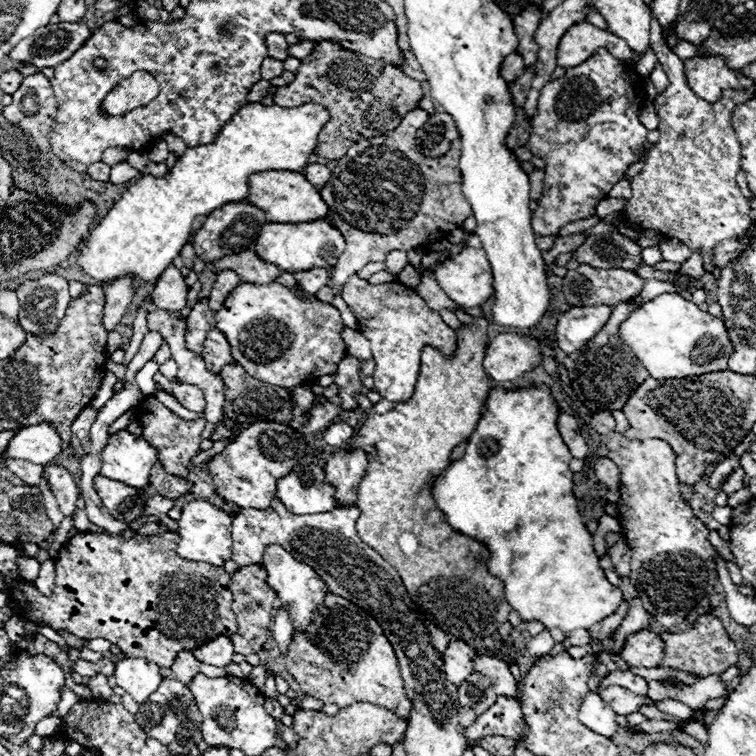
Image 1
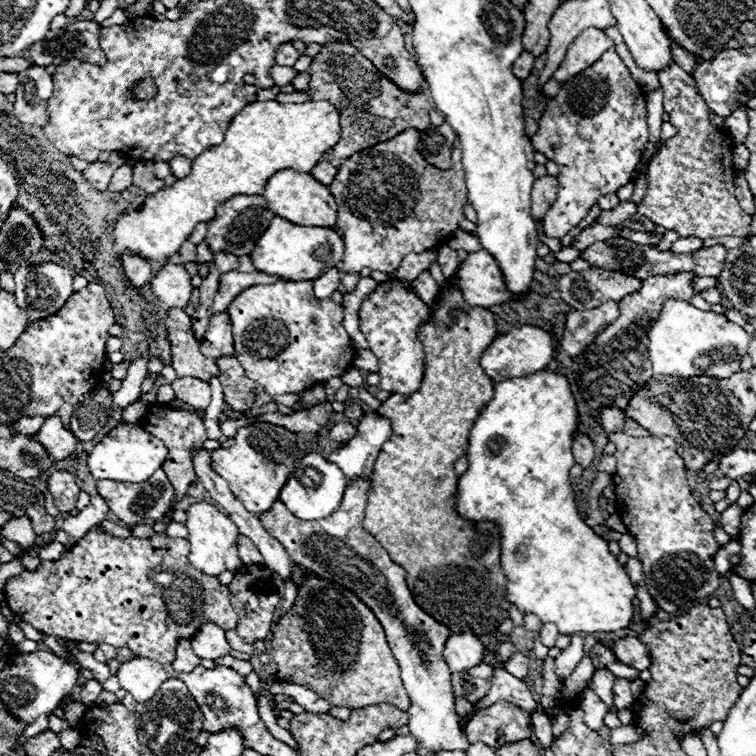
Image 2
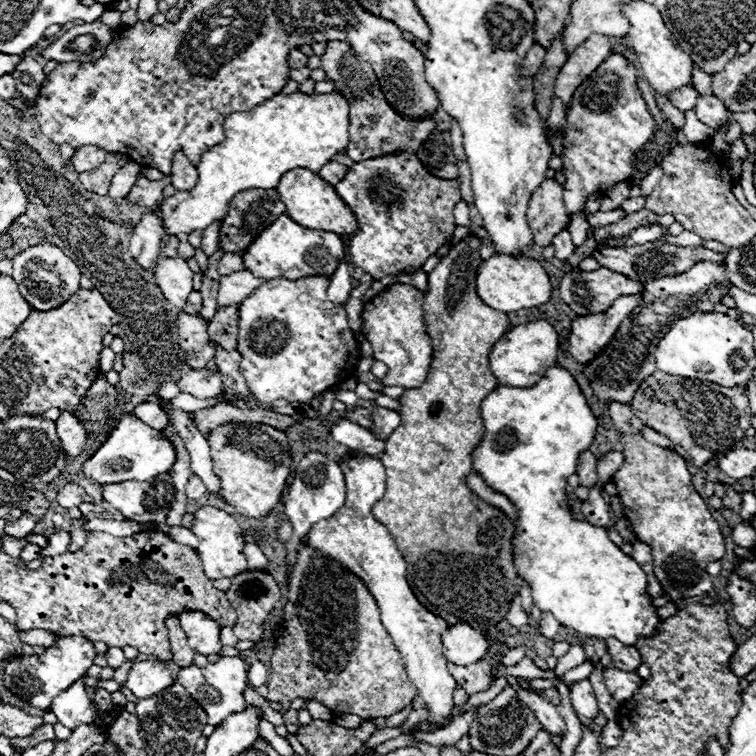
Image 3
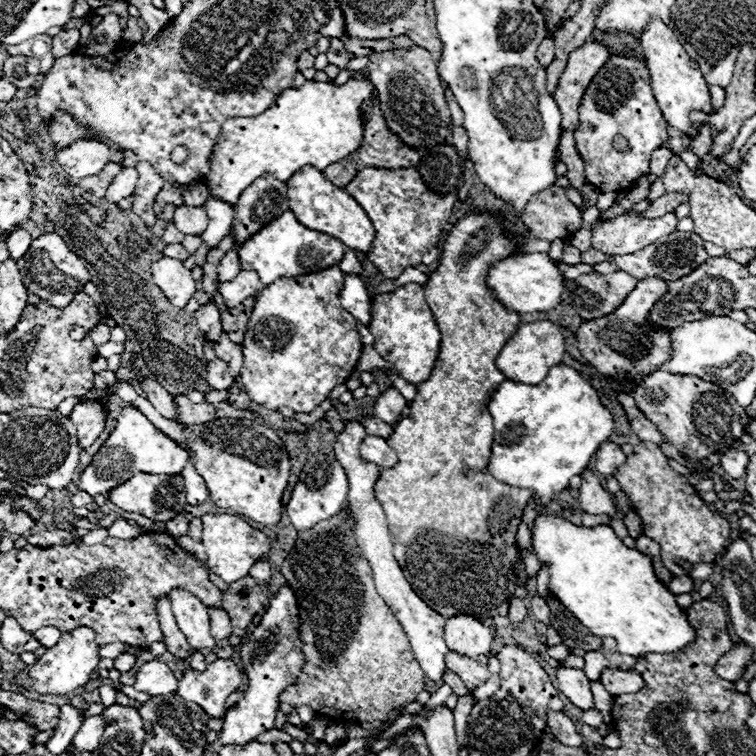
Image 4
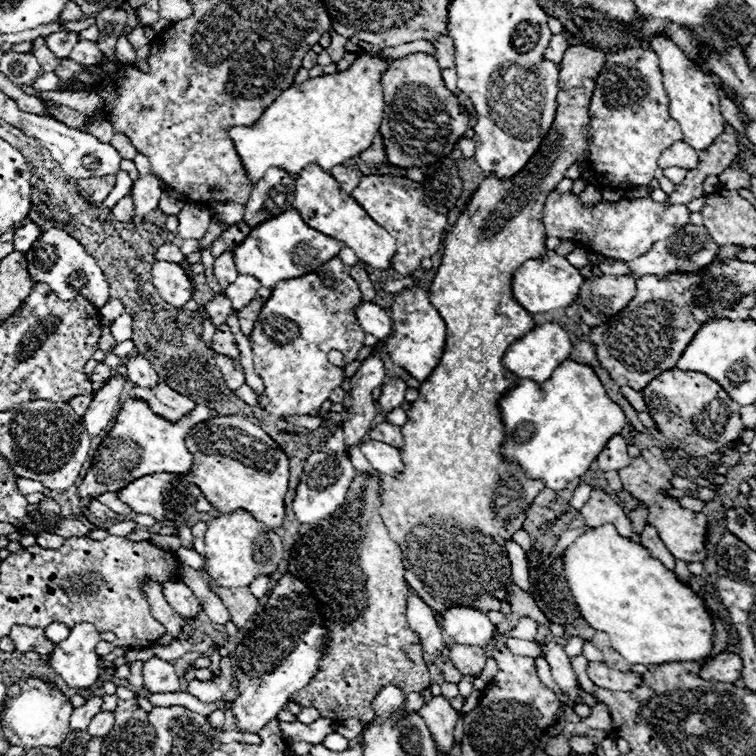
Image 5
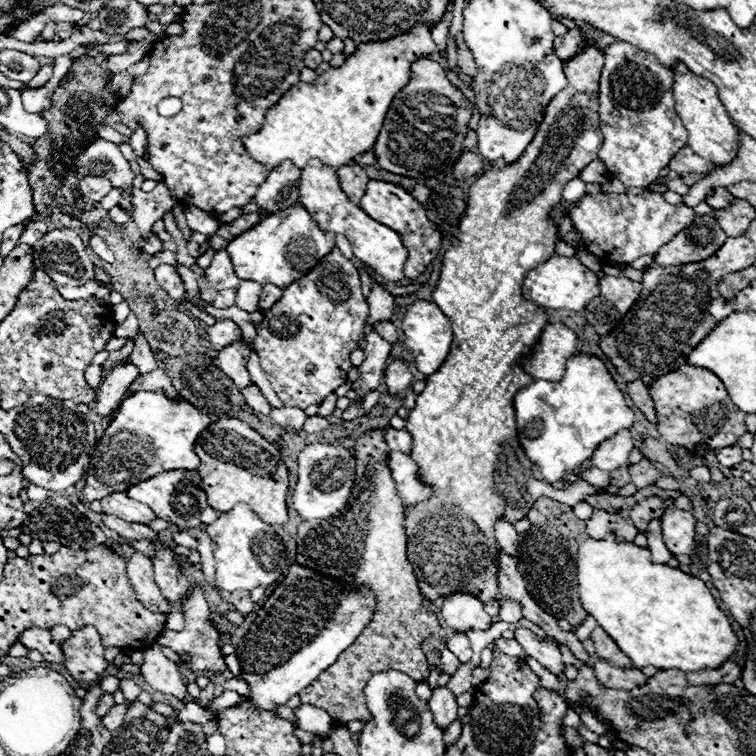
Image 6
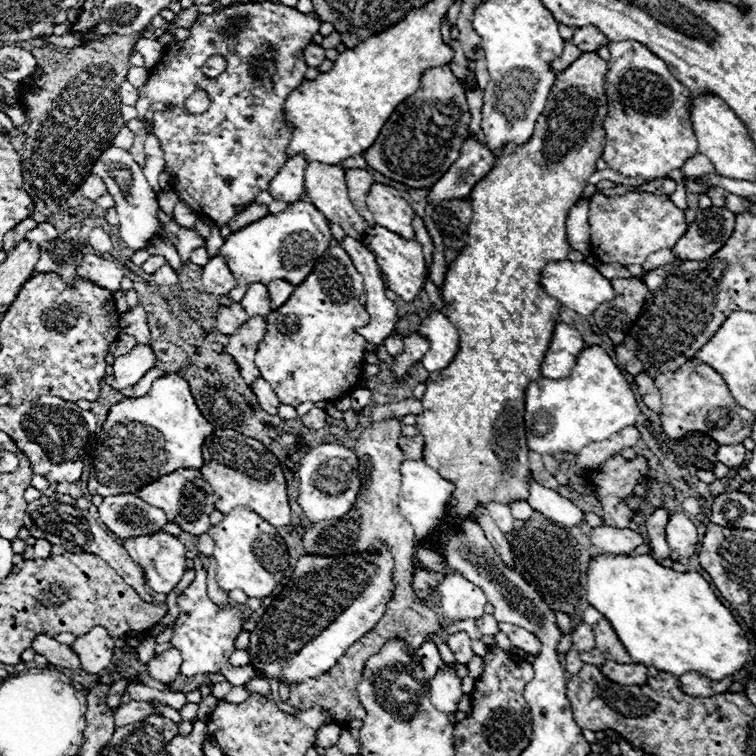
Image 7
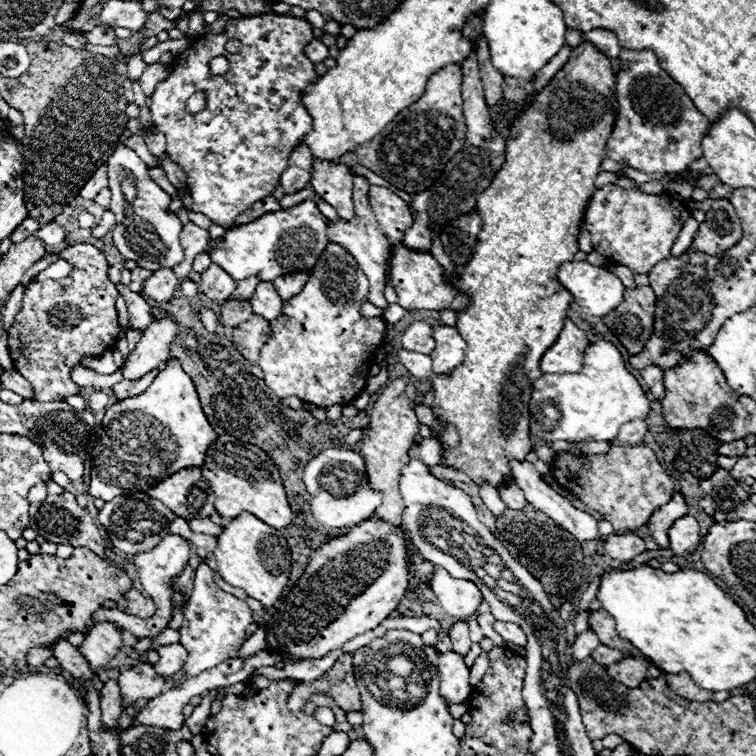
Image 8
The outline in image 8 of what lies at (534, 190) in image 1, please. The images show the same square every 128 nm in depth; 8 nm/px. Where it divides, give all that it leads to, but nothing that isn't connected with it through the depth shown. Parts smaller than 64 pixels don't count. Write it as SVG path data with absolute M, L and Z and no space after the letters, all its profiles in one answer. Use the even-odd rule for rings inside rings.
M606 184L592 194L592 202L586 212L586 228L596 252L616 264L628 266L632 274L648 274L652 266L672 256L670 250L688 218L690 212L686 204L668 194L656 196Z

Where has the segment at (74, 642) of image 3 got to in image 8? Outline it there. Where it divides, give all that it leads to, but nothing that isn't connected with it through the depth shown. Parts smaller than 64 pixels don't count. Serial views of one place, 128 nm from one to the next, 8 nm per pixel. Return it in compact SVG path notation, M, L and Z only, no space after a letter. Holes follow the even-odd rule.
M96 624L86 634L84 644L78 648L92 668L104 668L123 646L122 632L114 624Z

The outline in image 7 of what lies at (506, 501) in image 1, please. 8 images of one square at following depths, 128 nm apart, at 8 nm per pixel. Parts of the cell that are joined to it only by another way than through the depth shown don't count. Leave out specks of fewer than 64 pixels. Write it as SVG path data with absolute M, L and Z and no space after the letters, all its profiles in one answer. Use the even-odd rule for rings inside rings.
M588 346L578 356L578 362L568 378L562 380L550 380L540 378L536 382L530 382L526 388L526 434L528 434L528 446L530 450L538 454L578 454L586 444L600 442L610 438L612 434L620 432L626 426L634 426L636 418L640 414L640 408L636 404L634 392L620 372L620 368L614 364L610 354L602 346ZM614 554L596 556L588 568L586 600L590 606L600 610L604 618L608 618L632 660L642 662L646 668L654 666L674 676L698 672L718 682L726 676L734 676L750 658L750 640L732 612L716 598L710 584L698 572L676 572L672 568L664 568L648 554L636 558Z

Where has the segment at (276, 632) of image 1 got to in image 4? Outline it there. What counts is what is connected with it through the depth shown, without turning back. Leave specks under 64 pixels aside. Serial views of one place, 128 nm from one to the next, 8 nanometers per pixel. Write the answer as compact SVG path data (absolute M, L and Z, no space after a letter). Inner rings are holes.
M326 454L312 456L304 464L304 470L302 470L298 484L292 492L292 498L286 506L286 514L296 530L306 530L306 528L312 528L314 524L338 514L340 508L344 506L346 498L348 498L348 476L344 472L344 468L340 466L340 462L334 456L326 456Z

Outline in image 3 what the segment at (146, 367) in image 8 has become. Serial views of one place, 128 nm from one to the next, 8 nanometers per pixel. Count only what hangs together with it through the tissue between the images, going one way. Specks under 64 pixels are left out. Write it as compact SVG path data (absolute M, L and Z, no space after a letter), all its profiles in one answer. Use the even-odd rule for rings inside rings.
M62 412L60 418L56 420L56 434L62 438L62 444L66 446L66 454L78 456L88 440L88 432L84 424L72 414L72 412Z

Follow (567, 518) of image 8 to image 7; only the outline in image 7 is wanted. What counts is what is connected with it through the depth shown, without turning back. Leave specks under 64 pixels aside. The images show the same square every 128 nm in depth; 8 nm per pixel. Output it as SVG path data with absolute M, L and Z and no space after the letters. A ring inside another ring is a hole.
M528 474L528 486L530 486L528 504L536 512L540 512L546 518L550 518L550 520L554 520L558 524L564 524L568 528L580 526L582 522L586 522L584 512L576 504L572 504L568 498L560 496L558 492L554 492L554 490L538 484L532 474Z

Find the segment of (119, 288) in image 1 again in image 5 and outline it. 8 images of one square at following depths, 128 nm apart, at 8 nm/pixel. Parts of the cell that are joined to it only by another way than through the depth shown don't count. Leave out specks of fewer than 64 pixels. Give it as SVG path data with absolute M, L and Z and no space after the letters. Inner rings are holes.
M137 153L133 162L135 163L136 169L139 173L139 178L134 181L130 196L132 196L132 200L134 200L136 216L146 216L148 212L152 212L152 210L158 208L158 200L160 200L160 196L162 196L162 193L165 190L165 185L162 180L152 174L151 166L146 156Z

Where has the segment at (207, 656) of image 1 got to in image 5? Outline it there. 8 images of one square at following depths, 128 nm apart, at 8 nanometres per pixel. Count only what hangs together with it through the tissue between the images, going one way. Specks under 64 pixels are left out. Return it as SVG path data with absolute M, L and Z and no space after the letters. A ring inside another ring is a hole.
M182 580L162 582L162 592L164 592L166 600L170 602L170 606L174 606L174 610L178 610L180 616L196 618L196 614L200 610L200 604L198 604L194 592Z

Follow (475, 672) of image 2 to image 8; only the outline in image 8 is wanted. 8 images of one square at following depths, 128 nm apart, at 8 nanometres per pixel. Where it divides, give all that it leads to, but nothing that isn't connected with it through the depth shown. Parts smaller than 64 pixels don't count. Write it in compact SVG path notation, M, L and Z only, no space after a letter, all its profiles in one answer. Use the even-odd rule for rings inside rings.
M458 620L458 622L448 630L448 634L450 634L450 640L452 640L452 650L458 652L458 654L462 654L462 656L466 656L468 650L470 650L470 644L472 644L468 622Z

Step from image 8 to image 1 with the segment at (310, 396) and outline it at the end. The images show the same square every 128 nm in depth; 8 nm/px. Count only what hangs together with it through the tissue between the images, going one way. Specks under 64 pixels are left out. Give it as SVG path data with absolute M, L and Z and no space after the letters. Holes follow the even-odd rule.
M244 282L226 298L222 310L216 314L216 322L232 346L234 362L242 364L252 378L272 386L296 388L310 376L316 380L324 374L334 374L346 356L340 312L316 296L300 296L278 282L266 286Z

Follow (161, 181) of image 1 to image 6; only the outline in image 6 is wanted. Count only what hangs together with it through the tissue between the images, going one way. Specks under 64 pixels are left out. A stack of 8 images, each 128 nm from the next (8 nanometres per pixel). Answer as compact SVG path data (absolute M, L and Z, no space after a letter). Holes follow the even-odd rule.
M418 24L406 34L398 34L394 38L382 40L382 42L364 42L358 44L356 52L350 54L342 66L328 68L324 74L320 74L312 84L298 82L294 88L290 88L282 98L278 106L272 106L266 112L262 130L258 134L250 134L244 138L244 146L252 158L258 158L264 166L276 168L280 162L290 160L296 166L304 168L308 160L318 158L326 166L344 166L354 156L364 154L372 150L378 132L382 128L382 120L386 118L388 106L392 104L394 96L410 82L410 66L418 58L432 58L434 54L440 54L438 46L432 40L432 32L426 24ZM187 205L186 208L184 208L184 214L186 214L188 226L190 226L192 230L202 232L202 234L206 234L206 236L216 234L219 224L216 218L208 214L208 212L204 212L195 206Z

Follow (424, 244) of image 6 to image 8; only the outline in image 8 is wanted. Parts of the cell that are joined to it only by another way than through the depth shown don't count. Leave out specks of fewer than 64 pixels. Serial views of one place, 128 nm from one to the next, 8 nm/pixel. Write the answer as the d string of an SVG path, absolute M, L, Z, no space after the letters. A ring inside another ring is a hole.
M370 186L370 206L390 242L402 240L404 230L414 222L408 202L384 186Z

